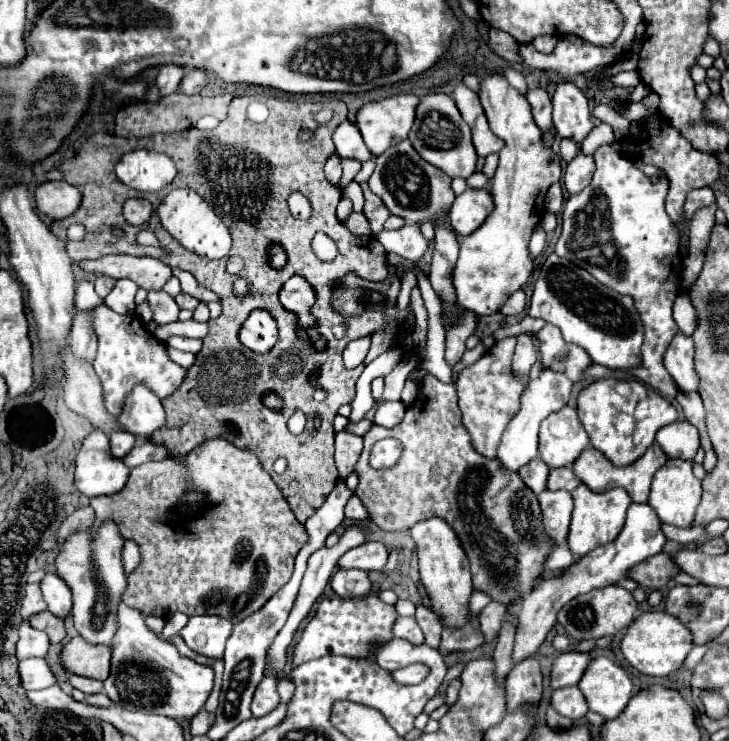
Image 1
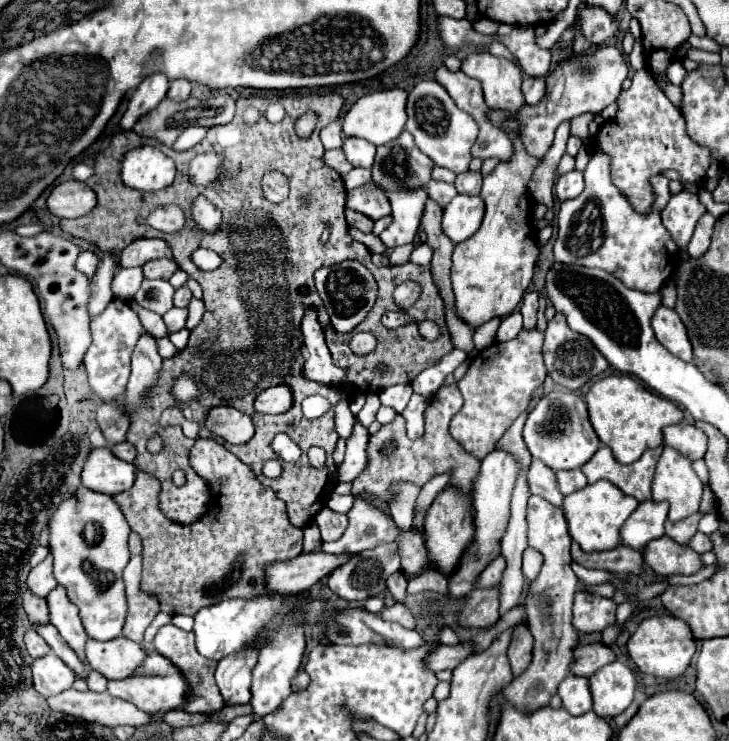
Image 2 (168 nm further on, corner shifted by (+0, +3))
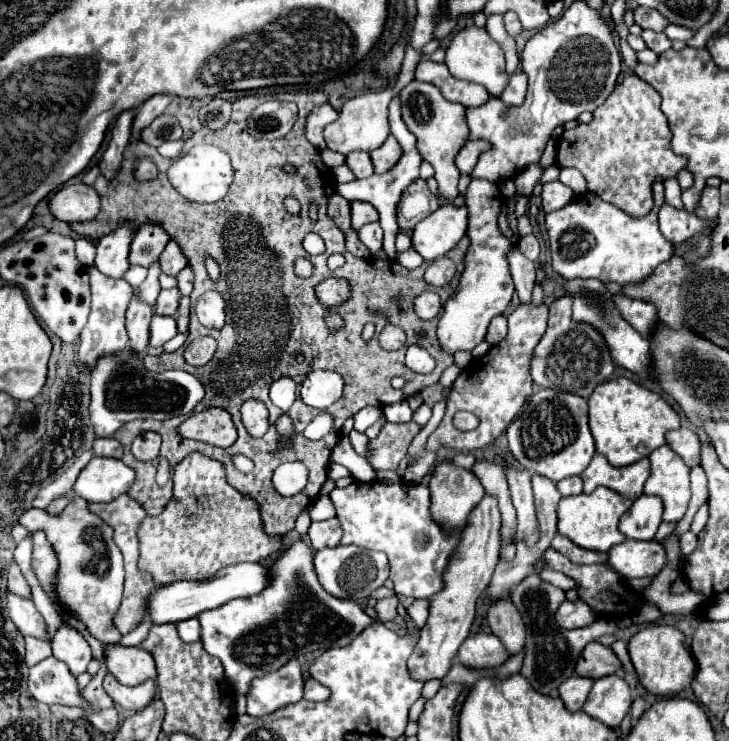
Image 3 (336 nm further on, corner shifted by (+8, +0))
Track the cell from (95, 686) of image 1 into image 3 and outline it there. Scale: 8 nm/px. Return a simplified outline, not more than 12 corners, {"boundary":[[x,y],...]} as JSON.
{"boundary":[[6,591],[10,619],[22,635],[46,639],[32,599]]}

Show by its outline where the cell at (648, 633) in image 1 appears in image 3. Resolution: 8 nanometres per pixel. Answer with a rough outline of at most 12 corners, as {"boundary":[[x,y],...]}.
{"boundary":[[638,631],[628,645],[640,685],[660,697],[690,687],[682,631]]}

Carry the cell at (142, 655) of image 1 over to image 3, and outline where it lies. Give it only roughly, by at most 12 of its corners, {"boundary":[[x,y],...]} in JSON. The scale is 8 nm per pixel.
{"boundary":[[104,677],[104,691],[124,709],[140,711],[156,695],[156,681],[136,687]]}

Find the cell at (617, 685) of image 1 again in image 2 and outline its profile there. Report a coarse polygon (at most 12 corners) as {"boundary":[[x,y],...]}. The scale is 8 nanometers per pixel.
{"boundary":[[620,662],[596,670],[588,682],[592,710],[602,718],[624,712],[636,680]]}

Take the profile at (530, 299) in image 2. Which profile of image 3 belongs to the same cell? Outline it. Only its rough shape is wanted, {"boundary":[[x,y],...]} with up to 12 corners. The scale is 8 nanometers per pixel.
{"boundary":[[508,251],[508,265],[522,303],[530,303],[536,267],[520,253]]}

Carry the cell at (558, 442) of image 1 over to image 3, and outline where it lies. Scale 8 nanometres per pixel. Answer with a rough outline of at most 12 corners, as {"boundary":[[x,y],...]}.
{"boundary":[[540,389],[506,429],[512,457],[560,481],[594,457],[586,399]]}

